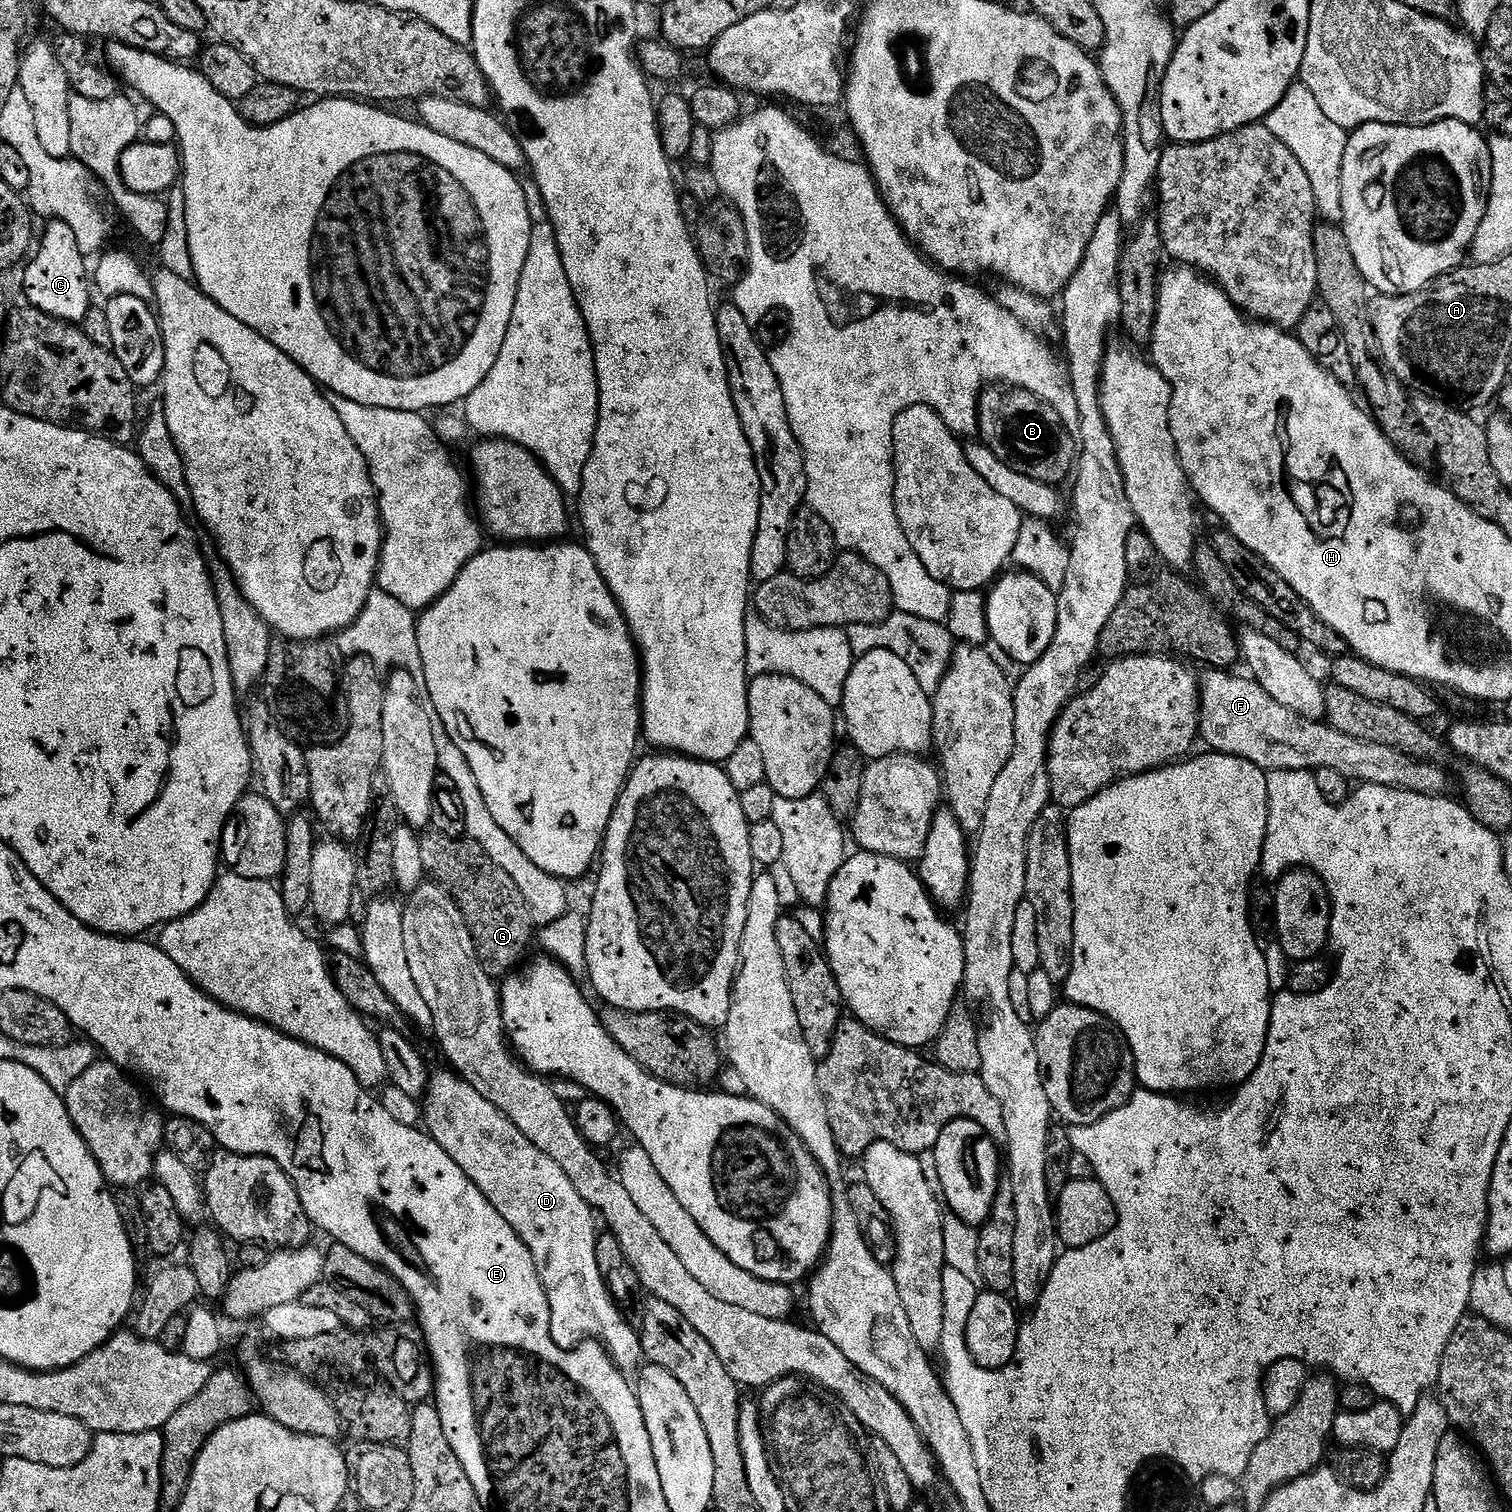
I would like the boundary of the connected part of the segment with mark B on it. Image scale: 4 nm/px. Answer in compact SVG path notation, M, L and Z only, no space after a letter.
M1011 384L991 385L980 396L976 423L979 439L998 454L1010 470L1018 470L1018 474L1026 474L1026 478L1053 486L1063 485L1063 480L1073 475L1078 459L1074 436L1064 428L1055 403L1045 397L1030 394L1030 390L1014 388Z

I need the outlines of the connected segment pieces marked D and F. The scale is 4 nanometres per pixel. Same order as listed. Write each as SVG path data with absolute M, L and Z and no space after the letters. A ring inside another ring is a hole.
M451 1070L431 1073L428 1091L422 1097L422 1124L432 1140L438 1142L438 1146L442 1146L442 1150L446 1150L446 1154L450 1154L458 1166L462 1166L462 1174L466 1174L466 1178L470 1178L470 1182L474 1182L474 1186L486 1194L486 1202L490 1202L490 1206L494 1206L494 1210L506 1218L510 1230L514 1230L514 1234L518 1234L518 1238L522 1238L530 1250L550 1302L550 1326L557 1346L570 1349L585 1340L598 1340L621 1372L635 1373L645 1359L639 1331L629 1324L604 1285L598 1270L598 1258L594 1258L597 1217L592 1207L580 1197L578 1190L574 1190L562 1166L558 1166L554 1158L546 1158L546 1154L542 1154L538 1146L534 1146L534 1142L530 1142L530 1138L526 1138L526 1134L514 1126L514 1122L490 1106L490 1102L486 1102L486 1098L482 1098L474 1086L461 1080Z
M1208 670L1200 684L1200 736L1213 752L1237 756L1265 772L1317 768L1338 770L1349 782L1357 785L1377 784L1383 788L1400 788L1427 796L1443 796L1449 790L1448 776L1439 763L1415 760L1388 746L1350 738L1327 722L1307 720L1274 702L1266 690L1251 678L1231 676L1228 670Z

